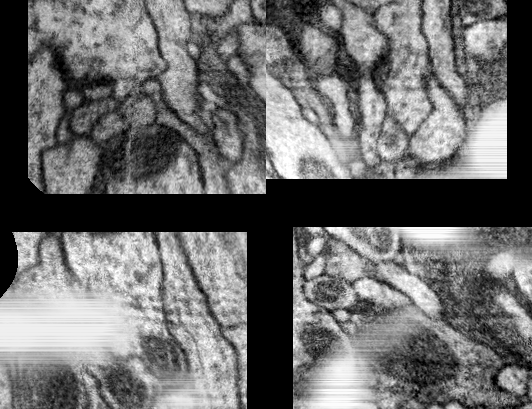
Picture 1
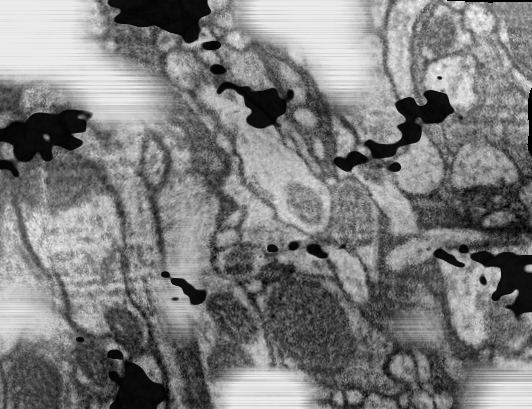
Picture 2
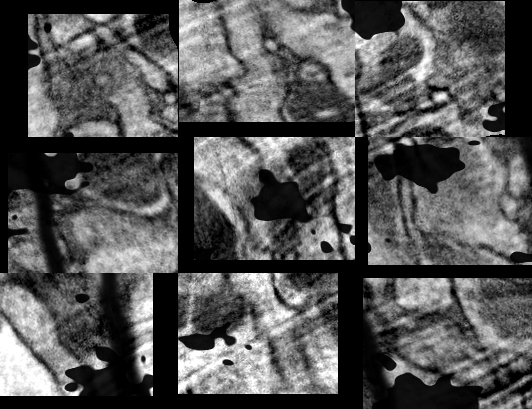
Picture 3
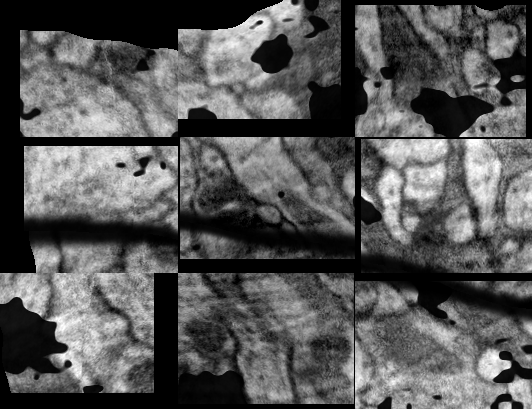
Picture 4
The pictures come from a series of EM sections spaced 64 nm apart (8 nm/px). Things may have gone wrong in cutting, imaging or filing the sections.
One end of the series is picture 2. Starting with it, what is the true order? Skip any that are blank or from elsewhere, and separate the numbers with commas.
2, 1, 3, 4

